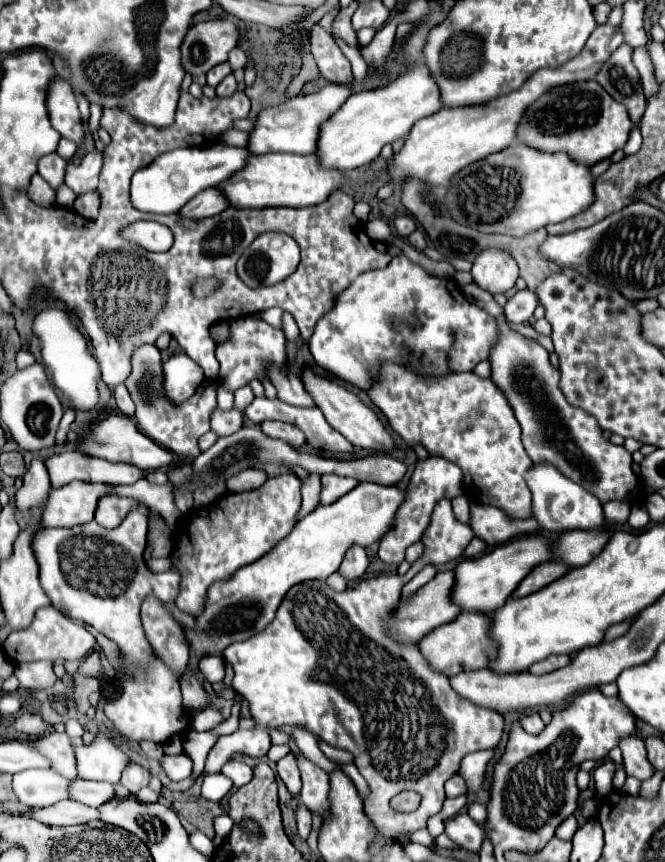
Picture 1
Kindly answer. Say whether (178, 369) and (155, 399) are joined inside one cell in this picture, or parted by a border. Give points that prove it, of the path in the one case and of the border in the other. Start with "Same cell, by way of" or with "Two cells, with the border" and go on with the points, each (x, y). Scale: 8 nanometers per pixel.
Two cells, with the border (162, 364), (164, 393), (166, 393), (166, 397), (174, 406), (180, 406), (184, 401), (187, 401), (199, 389), (202, 381), (206, 381)

